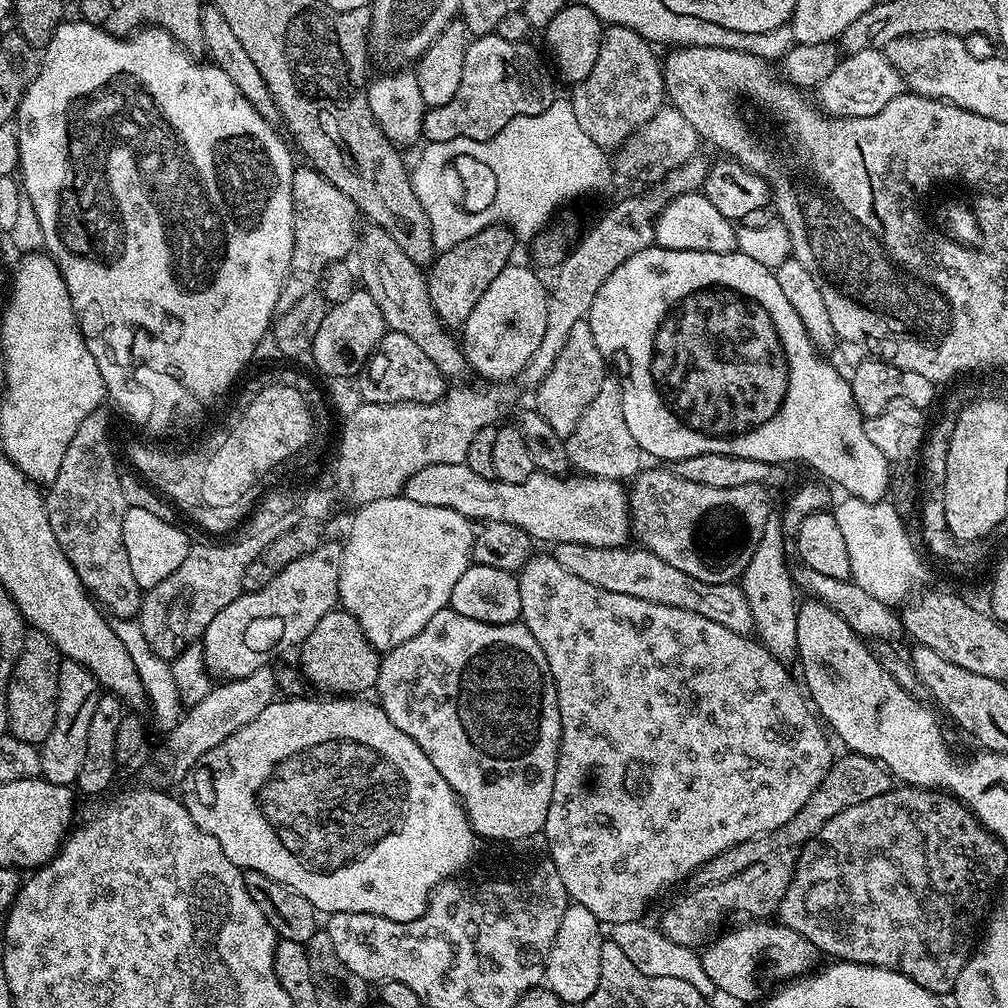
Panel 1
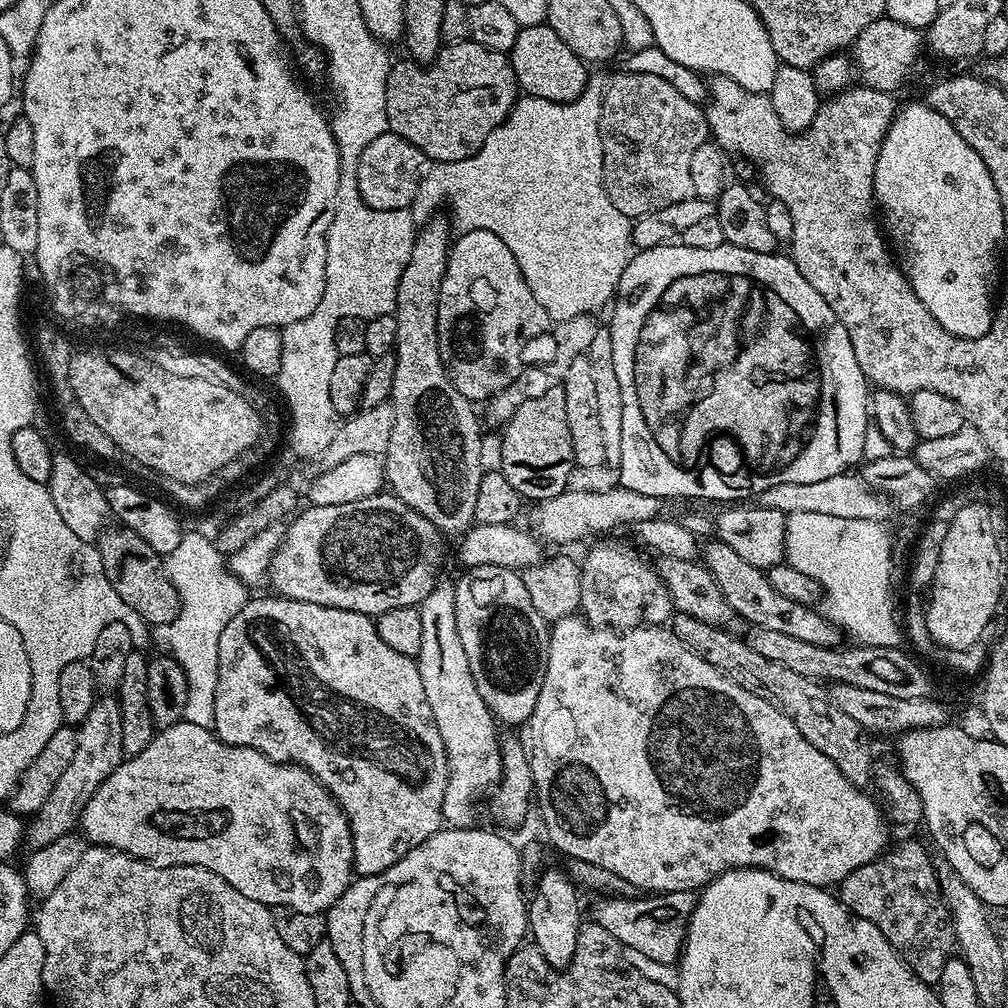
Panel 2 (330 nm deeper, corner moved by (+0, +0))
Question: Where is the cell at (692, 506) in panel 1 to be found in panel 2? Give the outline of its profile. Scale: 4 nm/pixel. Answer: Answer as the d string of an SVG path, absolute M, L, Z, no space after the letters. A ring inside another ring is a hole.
M604 538L588 552L580 564L582 598L580 612L593 626L627 630L641 626L660 626L673 615L672 599L660 580L660 573L652 568L620 540Z

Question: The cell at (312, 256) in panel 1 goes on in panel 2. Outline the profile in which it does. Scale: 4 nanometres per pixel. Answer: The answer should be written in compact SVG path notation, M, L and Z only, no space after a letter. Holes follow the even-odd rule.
M383 132L374 142L370 142L362 150L362 158L358 158L358 190L364 201L374 210L398 210L408 208L416 199L424 173L430 161L418 146L406 142L398 134Z

